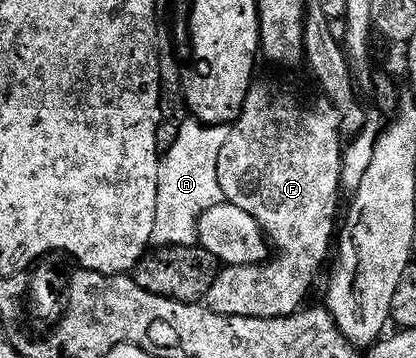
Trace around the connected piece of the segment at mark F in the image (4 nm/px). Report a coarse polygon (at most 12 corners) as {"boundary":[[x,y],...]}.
{"boundary":[[258,81],[218,158],[223,200],[276,254],[204,300],[282,319],[340,219],[330,100]]}

